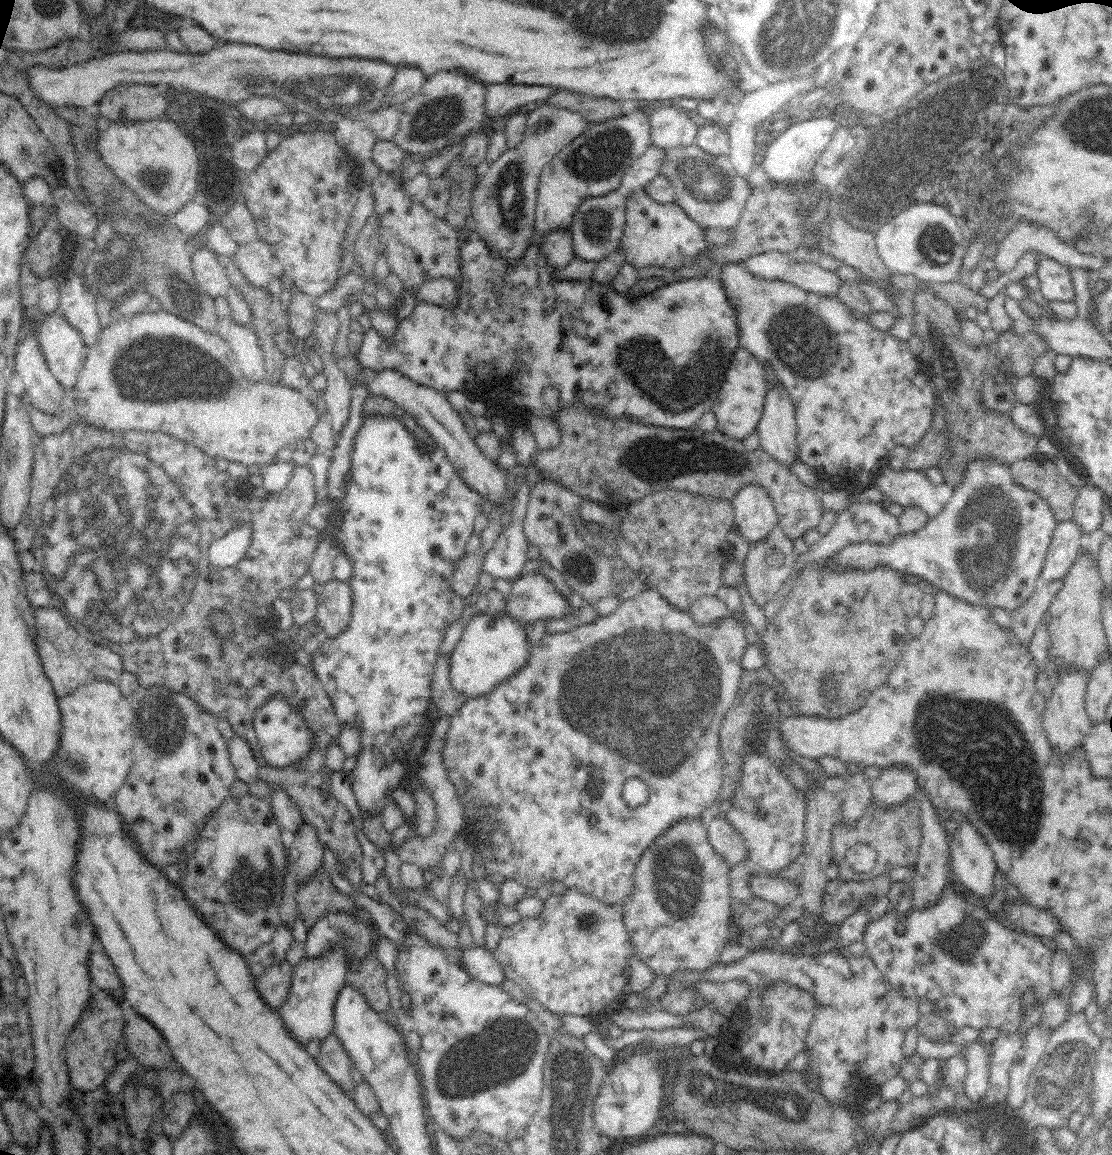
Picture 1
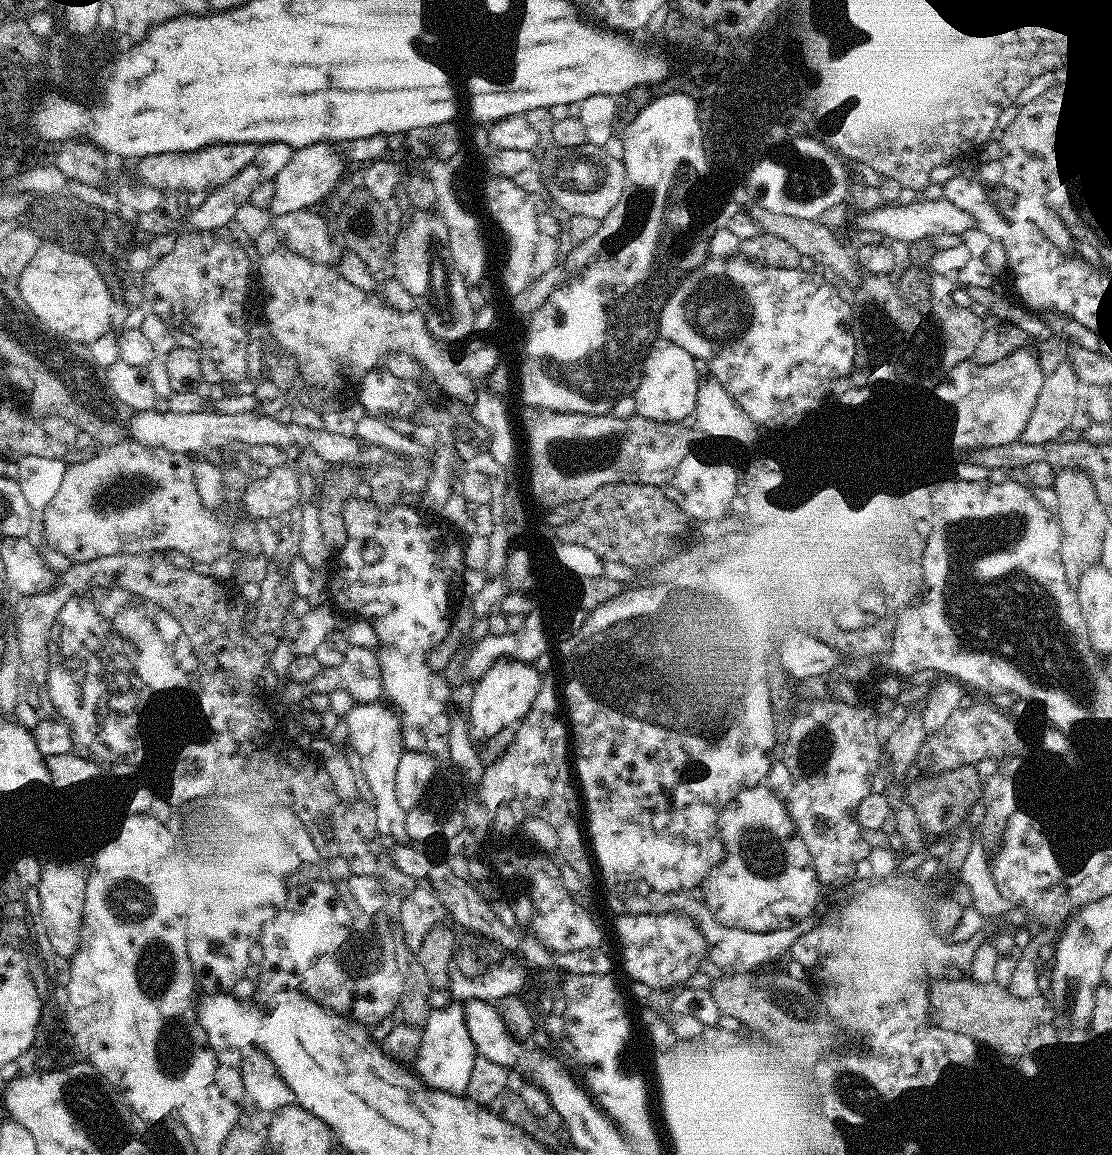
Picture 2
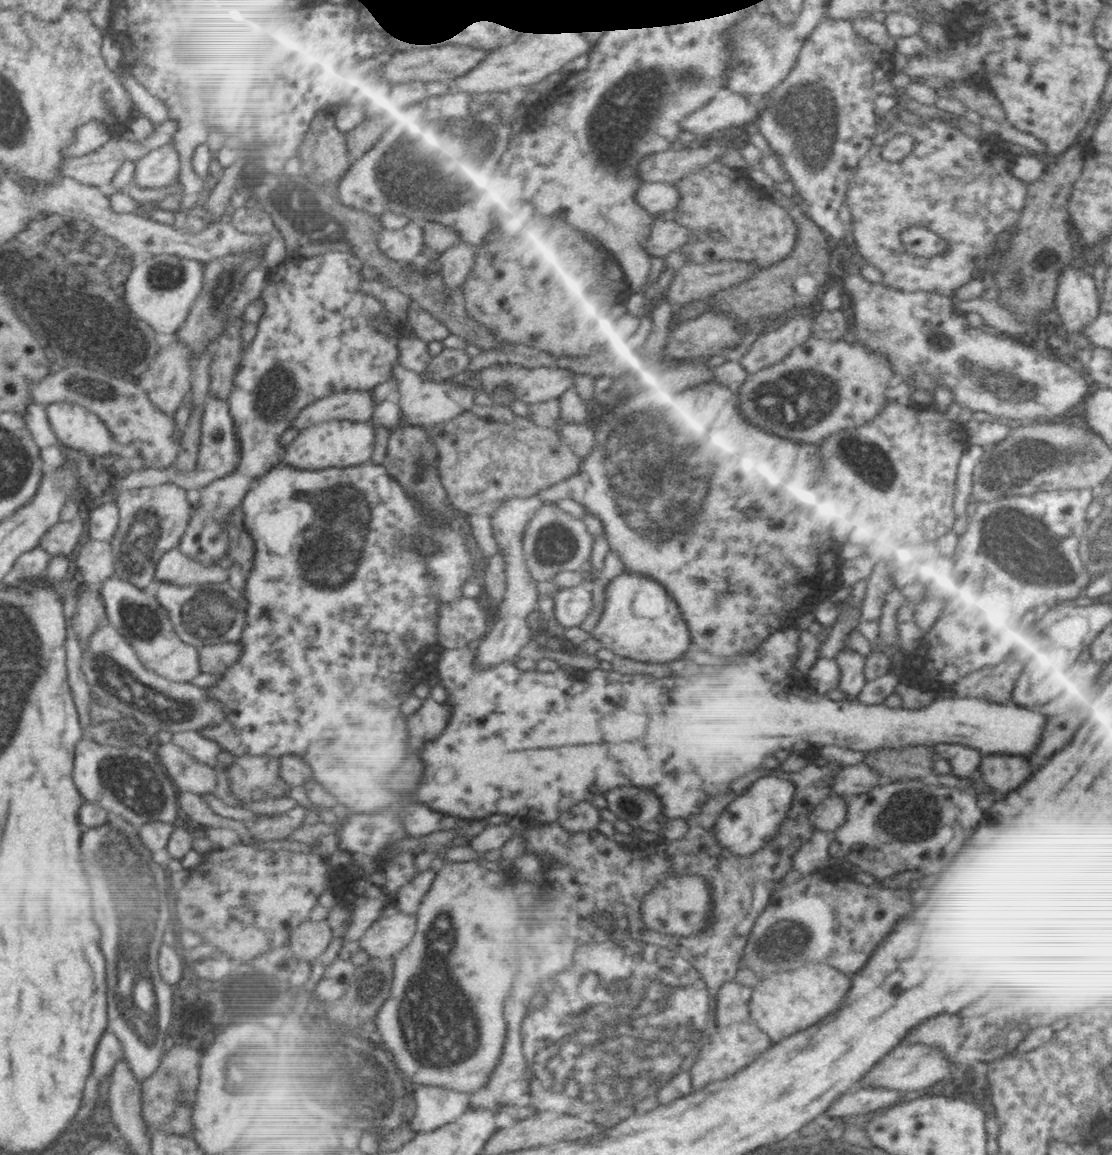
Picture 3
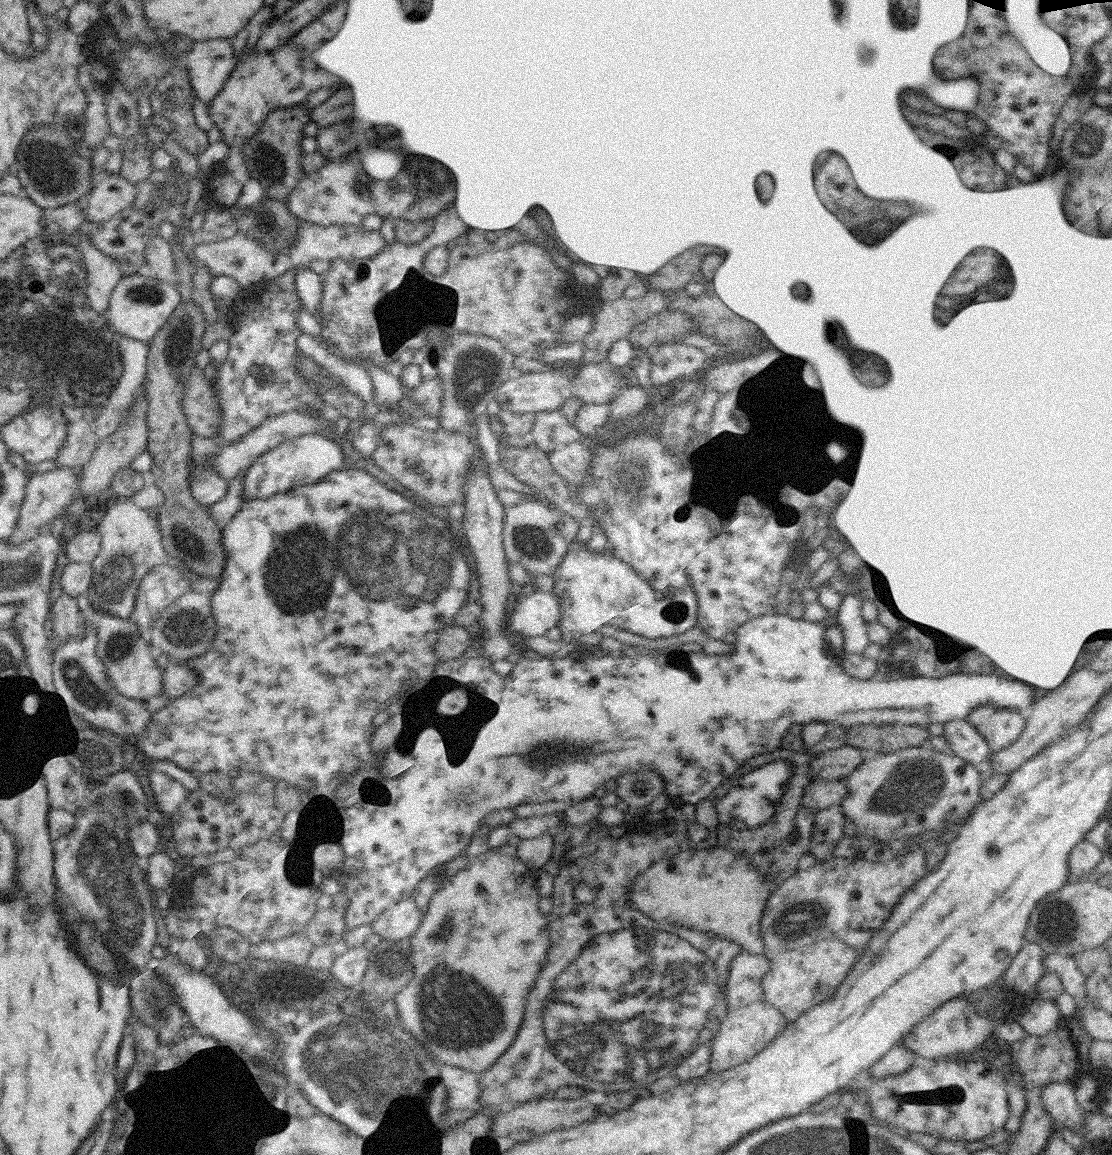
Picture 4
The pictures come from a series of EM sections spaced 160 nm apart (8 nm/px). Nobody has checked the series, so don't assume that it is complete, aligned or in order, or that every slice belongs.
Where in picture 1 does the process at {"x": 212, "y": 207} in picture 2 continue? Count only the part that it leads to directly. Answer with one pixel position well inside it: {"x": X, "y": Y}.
{"x": 408, "y": 81}

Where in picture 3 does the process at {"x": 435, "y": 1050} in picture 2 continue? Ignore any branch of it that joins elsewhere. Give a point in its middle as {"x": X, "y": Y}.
{"x": 529, "y": 744}

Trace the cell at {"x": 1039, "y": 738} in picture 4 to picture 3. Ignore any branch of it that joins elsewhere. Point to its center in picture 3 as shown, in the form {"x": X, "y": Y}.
{"x": 1058, "y": 730}

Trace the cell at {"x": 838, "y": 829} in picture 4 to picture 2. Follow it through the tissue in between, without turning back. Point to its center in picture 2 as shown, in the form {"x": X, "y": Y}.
{"x": 284, "y": 819}

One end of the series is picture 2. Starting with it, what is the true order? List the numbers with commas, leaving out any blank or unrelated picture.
2, 1, 3, 4

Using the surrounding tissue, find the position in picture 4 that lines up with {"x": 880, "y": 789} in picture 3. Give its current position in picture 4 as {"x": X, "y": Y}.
{"x": 893, "y": 763}

